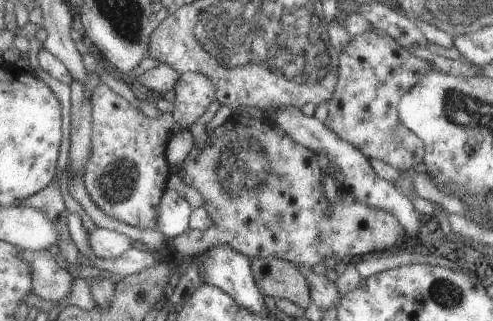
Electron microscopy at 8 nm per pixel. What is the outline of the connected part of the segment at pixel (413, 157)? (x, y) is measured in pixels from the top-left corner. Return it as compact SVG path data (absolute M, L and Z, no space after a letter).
M369 29L361 35L349 39L349 43L339 51L337 84L332 97L328 101L327 118L322 122L329 131L333 131L338 139L343 139L355 147L367 160L378 159L398 170L409 170L423 158L423 143L421 139L407 131L399 122L397 107L401 97L417 84L425 73L431 71L427 61L407 53L387 33L381 29Z

